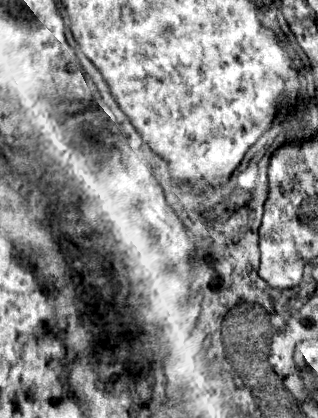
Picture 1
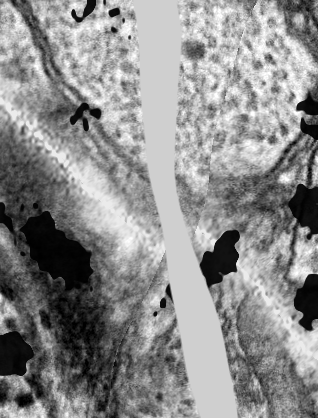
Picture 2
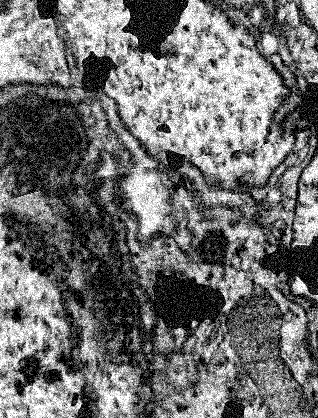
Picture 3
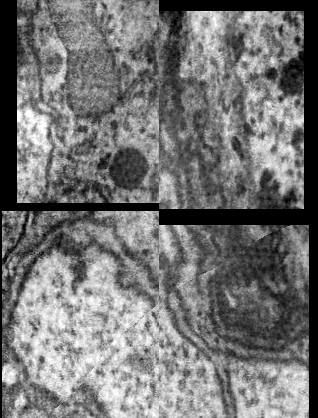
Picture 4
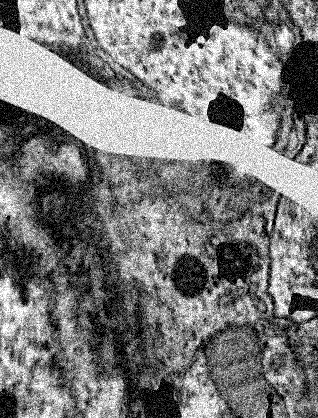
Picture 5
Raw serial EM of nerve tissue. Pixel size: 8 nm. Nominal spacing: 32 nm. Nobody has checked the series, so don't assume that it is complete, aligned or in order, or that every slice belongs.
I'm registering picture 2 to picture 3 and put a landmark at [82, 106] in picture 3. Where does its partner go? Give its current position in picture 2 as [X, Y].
[62, 115]

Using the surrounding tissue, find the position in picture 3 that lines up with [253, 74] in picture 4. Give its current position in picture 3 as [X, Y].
[68, 371]

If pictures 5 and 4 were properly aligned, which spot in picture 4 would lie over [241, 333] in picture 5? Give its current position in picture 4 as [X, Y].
[82, 105]

